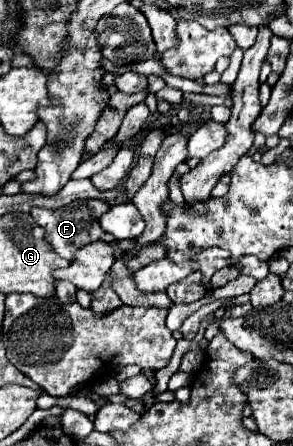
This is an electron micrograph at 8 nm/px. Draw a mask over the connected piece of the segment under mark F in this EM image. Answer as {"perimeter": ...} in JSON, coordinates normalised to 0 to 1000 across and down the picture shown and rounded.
{"perimeter":[[[290,446],[290,451],[256,451],[249,460],[229,460],[215,469],[106,469],[106,487],[119,491],[126,504],[140,504],[154,513],[154,540],[181,554],[181,563],[195,572],[208,572],[215,581],[242,585],[256,576],[256,567],[270,563],[270,554],[297,549],[297,545],[324,545],[331,536],[352,536],[358,518],[338,504],[338,487],[352,478],[365,478],[372,455],[338,451],[338,446]]]}

